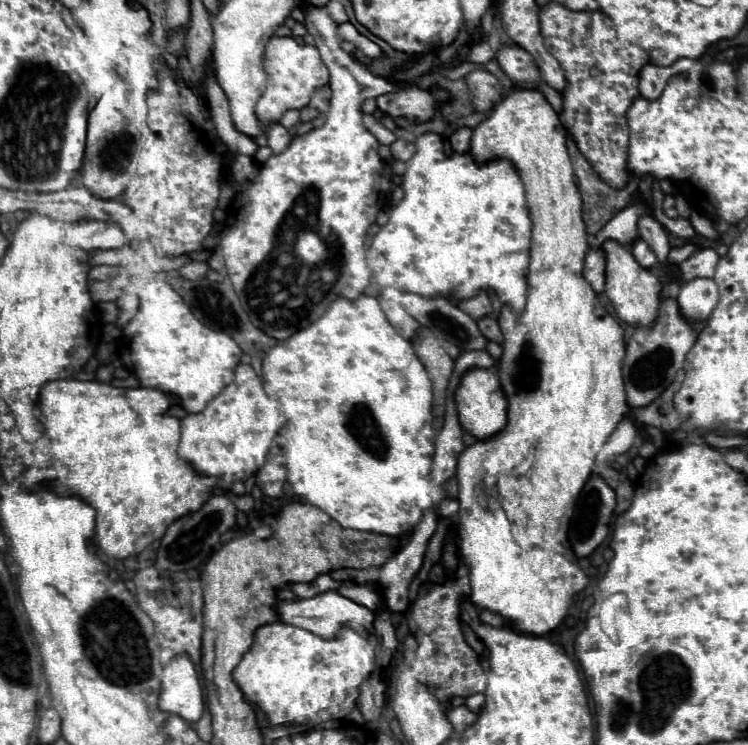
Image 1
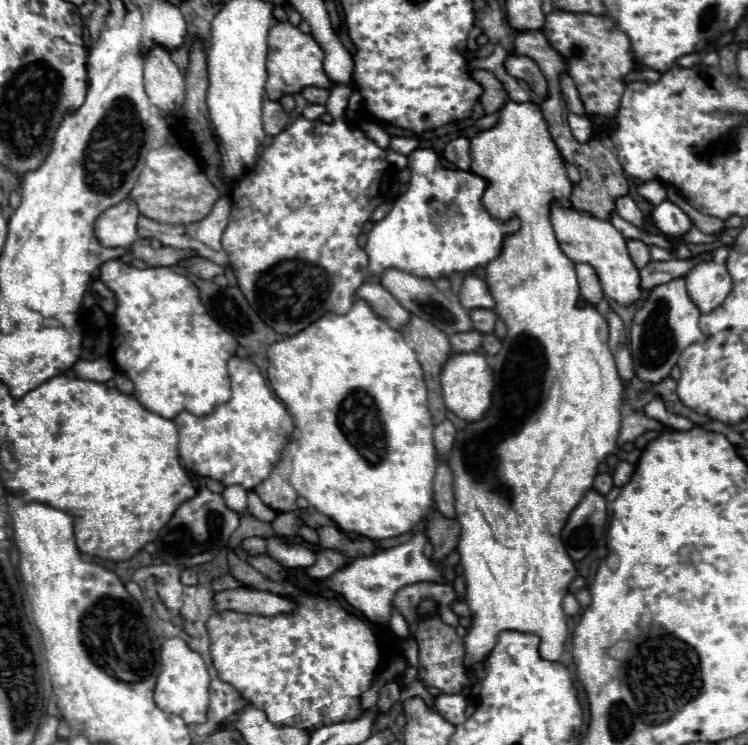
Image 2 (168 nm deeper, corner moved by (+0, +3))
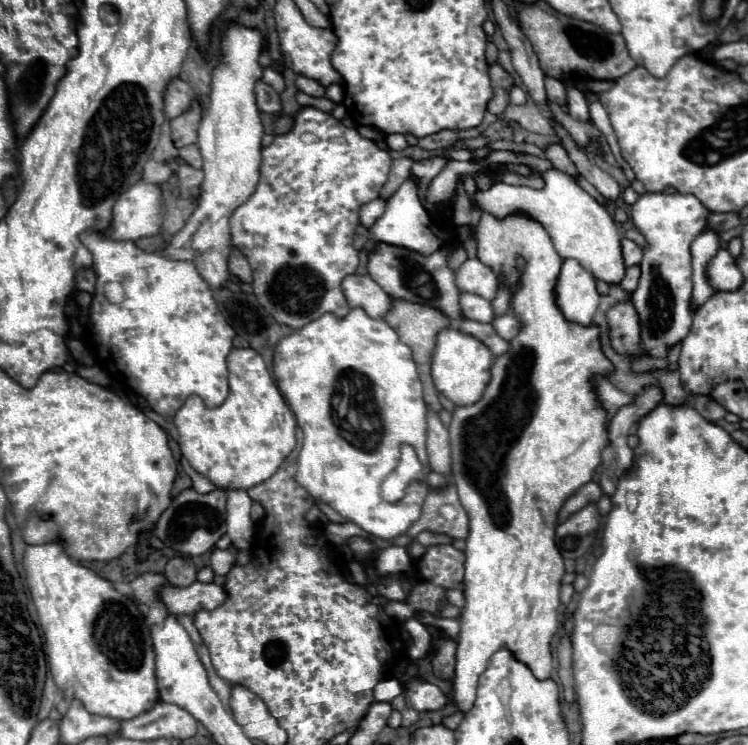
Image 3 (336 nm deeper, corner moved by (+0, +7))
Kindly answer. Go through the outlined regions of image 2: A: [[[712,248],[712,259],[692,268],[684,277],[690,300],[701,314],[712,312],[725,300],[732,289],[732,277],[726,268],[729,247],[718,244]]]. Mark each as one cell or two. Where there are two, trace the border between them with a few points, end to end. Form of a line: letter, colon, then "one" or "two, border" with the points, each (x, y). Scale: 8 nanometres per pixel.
A: one

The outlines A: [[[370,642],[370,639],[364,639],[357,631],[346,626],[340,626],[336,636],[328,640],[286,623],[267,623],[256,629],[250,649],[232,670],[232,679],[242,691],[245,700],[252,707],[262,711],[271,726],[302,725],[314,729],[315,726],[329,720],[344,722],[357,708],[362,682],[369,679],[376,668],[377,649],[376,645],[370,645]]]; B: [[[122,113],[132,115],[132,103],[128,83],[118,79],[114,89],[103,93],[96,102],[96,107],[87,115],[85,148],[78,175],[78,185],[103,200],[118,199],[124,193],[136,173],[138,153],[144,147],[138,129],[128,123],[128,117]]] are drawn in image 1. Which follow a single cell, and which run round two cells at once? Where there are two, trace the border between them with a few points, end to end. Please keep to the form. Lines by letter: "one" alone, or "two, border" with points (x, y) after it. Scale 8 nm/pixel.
A: one
B: one

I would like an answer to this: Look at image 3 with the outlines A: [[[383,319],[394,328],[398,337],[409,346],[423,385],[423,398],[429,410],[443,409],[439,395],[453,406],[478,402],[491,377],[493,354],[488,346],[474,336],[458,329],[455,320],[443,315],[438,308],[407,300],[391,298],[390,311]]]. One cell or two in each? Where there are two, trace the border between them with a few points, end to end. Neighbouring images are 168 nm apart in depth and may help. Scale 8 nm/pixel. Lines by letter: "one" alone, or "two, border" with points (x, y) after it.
A: two, border (454, 325), (444, 327), (436, 335), (431, 353), (430, 376), (438, 395)

